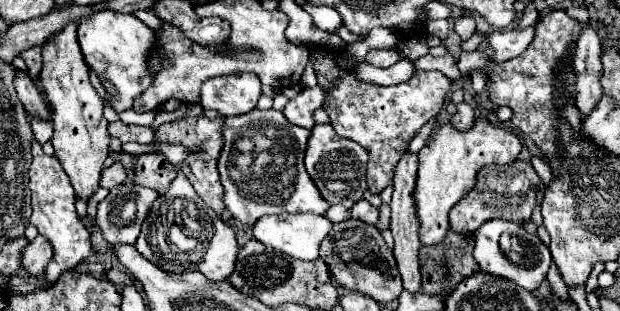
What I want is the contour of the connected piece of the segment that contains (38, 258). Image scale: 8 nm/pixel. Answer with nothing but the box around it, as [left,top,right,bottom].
[22,236,52,276]

